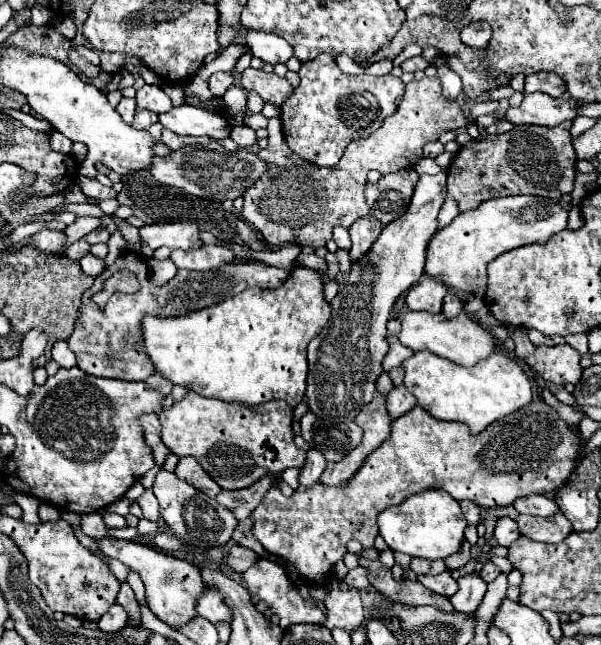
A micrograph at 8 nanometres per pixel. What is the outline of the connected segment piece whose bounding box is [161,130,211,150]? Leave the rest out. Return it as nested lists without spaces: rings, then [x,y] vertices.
[[[163,130],[163,138],[161,138],[161,142],[163,142],[169,150],[179,150],[181,146],[187,146],[187,144],[207,144],[209,140],[211,140],[211,138],[207,136],[179,136],[177,134],[173,134],[170,130]]]

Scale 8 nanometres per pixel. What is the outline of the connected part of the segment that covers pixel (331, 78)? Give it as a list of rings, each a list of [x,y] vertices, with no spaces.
[[[319,54],[311,62],[303,62],[299,70],[301,84],[281,106],[283,134],[289,148],[317,166],[333,168],[349,142],[371,136],[381,122],[397,110],[405,84],[395,76],[353,76],[339,70],[331,54]]]

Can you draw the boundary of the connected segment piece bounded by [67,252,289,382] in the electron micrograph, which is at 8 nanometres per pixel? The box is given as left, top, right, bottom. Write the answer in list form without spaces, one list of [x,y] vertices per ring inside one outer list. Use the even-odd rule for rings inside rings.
[[[123,254],[117,258],[117,262],[109,268],[105,268],[93,282],[93,286],[83,294],[83,306],[81,306],[81,318],[75,324],[75,332],[67,340],[69,348],[77,356],[77,366],[91,374],[101,378],[117,378],[117,380],[147,380],[151,374],[155,374],[155,366],[149,360],[145,346],[143,346],[143,330],[141,322],[147,314],[151,316],[183,316],[193,310],[203,310],[213,304],[223,302],[225,298],[231,298],[251,286],[259,288],[279,288],[287,280],[289,272],[283,268],[265,266],[261,262],[231,262],[225,266],[219,266],[215,270],[207,272],[193,272],[193,270],[179,270],[173,280],[169,280],[165,286],[153,286],[149,280],[149,270],[143,258],[137,254]],[[115,270],[131,270],[139,282],[141,290],[137,294],[115,294],[111,300],[99,308],[95,302],[91,302],[91,296],[101,290],[103,282],[115,272]]]

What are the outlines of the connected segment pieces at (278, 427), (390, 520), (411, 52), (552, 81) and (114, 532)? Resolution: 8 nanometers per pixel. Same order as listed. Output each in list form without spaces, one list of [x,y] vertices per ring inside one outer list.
[[[187,392],[181,402],[159,414],[163,442],[177,456],[193,456],[225,490],[247,488],[265,474],[279,474],[287,468],[301,468],[305,452],[293,442],[293,408],[283,400],[261,406],[245,406]]]
[[[431,488],[409,496],[399,506],[387,508],[379,514],[379,534],[387,542],[391,550],[405,552],[409,556],[419,556],[427,560],[443,560],[455,552],[459,552],[463,544],[463,530],[467,520],[461,514],[459,502],[451,498],[445,490]]]
[[[408,44],[406,48],[393,60],[394,67],[401,66],[401,64],[412,57],[420,56],[422,54],[422,49],[417,44]]]
[[[537,72],[525,78],[525,92],[545,92],[553,98],[559,98],[565,92],[565,82],[555,72]]]
[[[107,528],[107,534],[113,538],[123,538],[123,540],[135,540],[139,534],[137,528]]]

